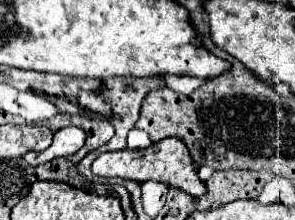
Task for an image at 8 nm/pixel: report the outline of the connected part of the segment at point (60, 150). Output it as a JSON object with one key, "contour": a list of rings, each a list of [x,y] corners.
{"contour":[[[65,127],[65,129],[59,129],[55,135],[53,135],[53,143],[45,149],[45,151],[29,151],[23,155],[23,161],[29,163],[31,167],[35,165],[43,165],[51,159],[57,159],[57,157],[71,157],[73,153],[77,153],[85,143],[85,131],[79,129],[79,127]]]}

